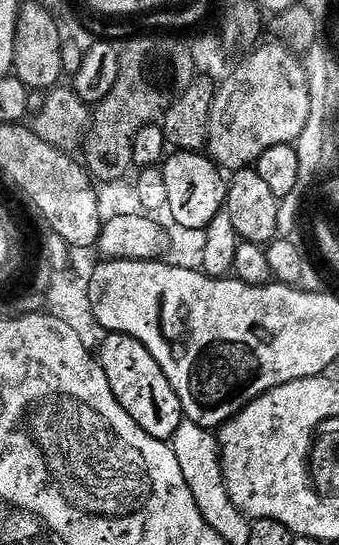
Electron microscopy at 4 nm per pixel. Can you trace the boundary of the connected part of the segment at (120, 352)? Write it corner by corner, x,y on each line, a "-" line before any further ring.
108,333
100,342
98,360
102,371
106,371
114,399
118,399
126,415
130,415
130,419
134,419
134,423
138,423
146,435
171,442
172,436
186,418
178,395
174,395
174,387
170,387
170,379
166,379
154,355
150,355
144,344
130,335

